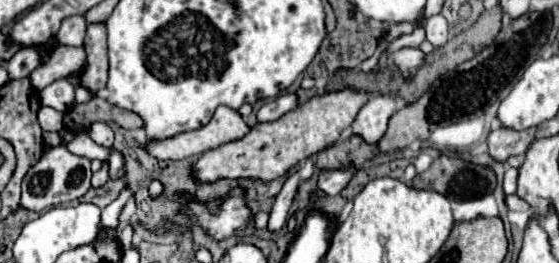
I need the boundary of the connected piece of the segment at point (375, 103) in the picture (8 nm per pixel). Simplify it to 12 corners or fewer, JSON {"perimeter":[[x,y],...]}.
{"perimeter":[[372,93],[352,123],[352,133],[378,143],[396,95]]}

